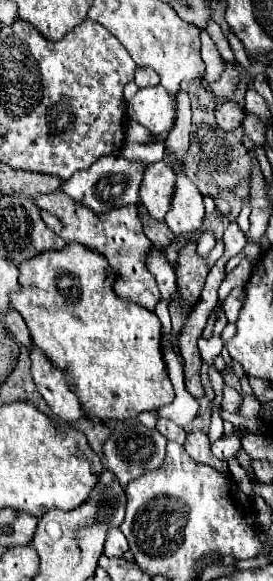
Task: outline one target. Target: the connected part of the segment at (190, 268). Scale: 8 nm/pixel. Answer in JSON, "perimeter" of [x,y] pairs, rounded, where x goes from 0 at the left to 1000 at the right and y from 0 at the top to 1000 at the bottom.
{"perimeter":[[[722,413],[678,417],[648,430],[648,506],[634,509],[634,520],[619,520],[619,540],[626,540],[626,599],[641,609],[656,609],[648,599],[648,575],[678,561],[685,540],[707,534],[707,520],[729,513],[744,499],[744,485],[758,478],[766,461],[810,444],[817,437],[817,413],[795,413],[788,427],[766,434],[766,441],[729,441],[722,437]]]}

